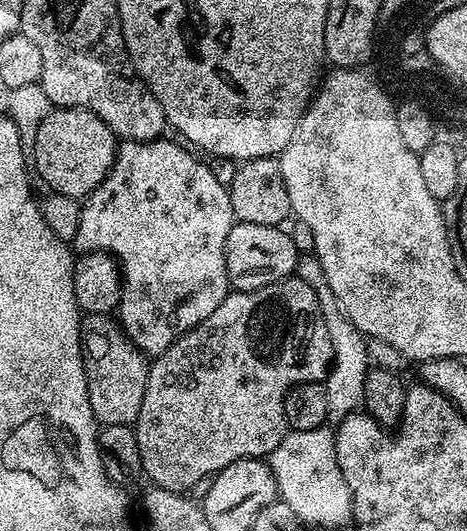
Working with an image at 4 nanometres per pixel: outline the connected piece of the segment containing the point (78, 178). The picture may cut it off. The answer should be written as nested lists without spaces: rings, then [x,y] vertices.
[[[54,108],[40,122],[32,141],[32,168],[48,186],[51,193],[83,199],[107,176],[114,165],[114,154],[119,141],[113,130],[92,110],[83,108]]]

